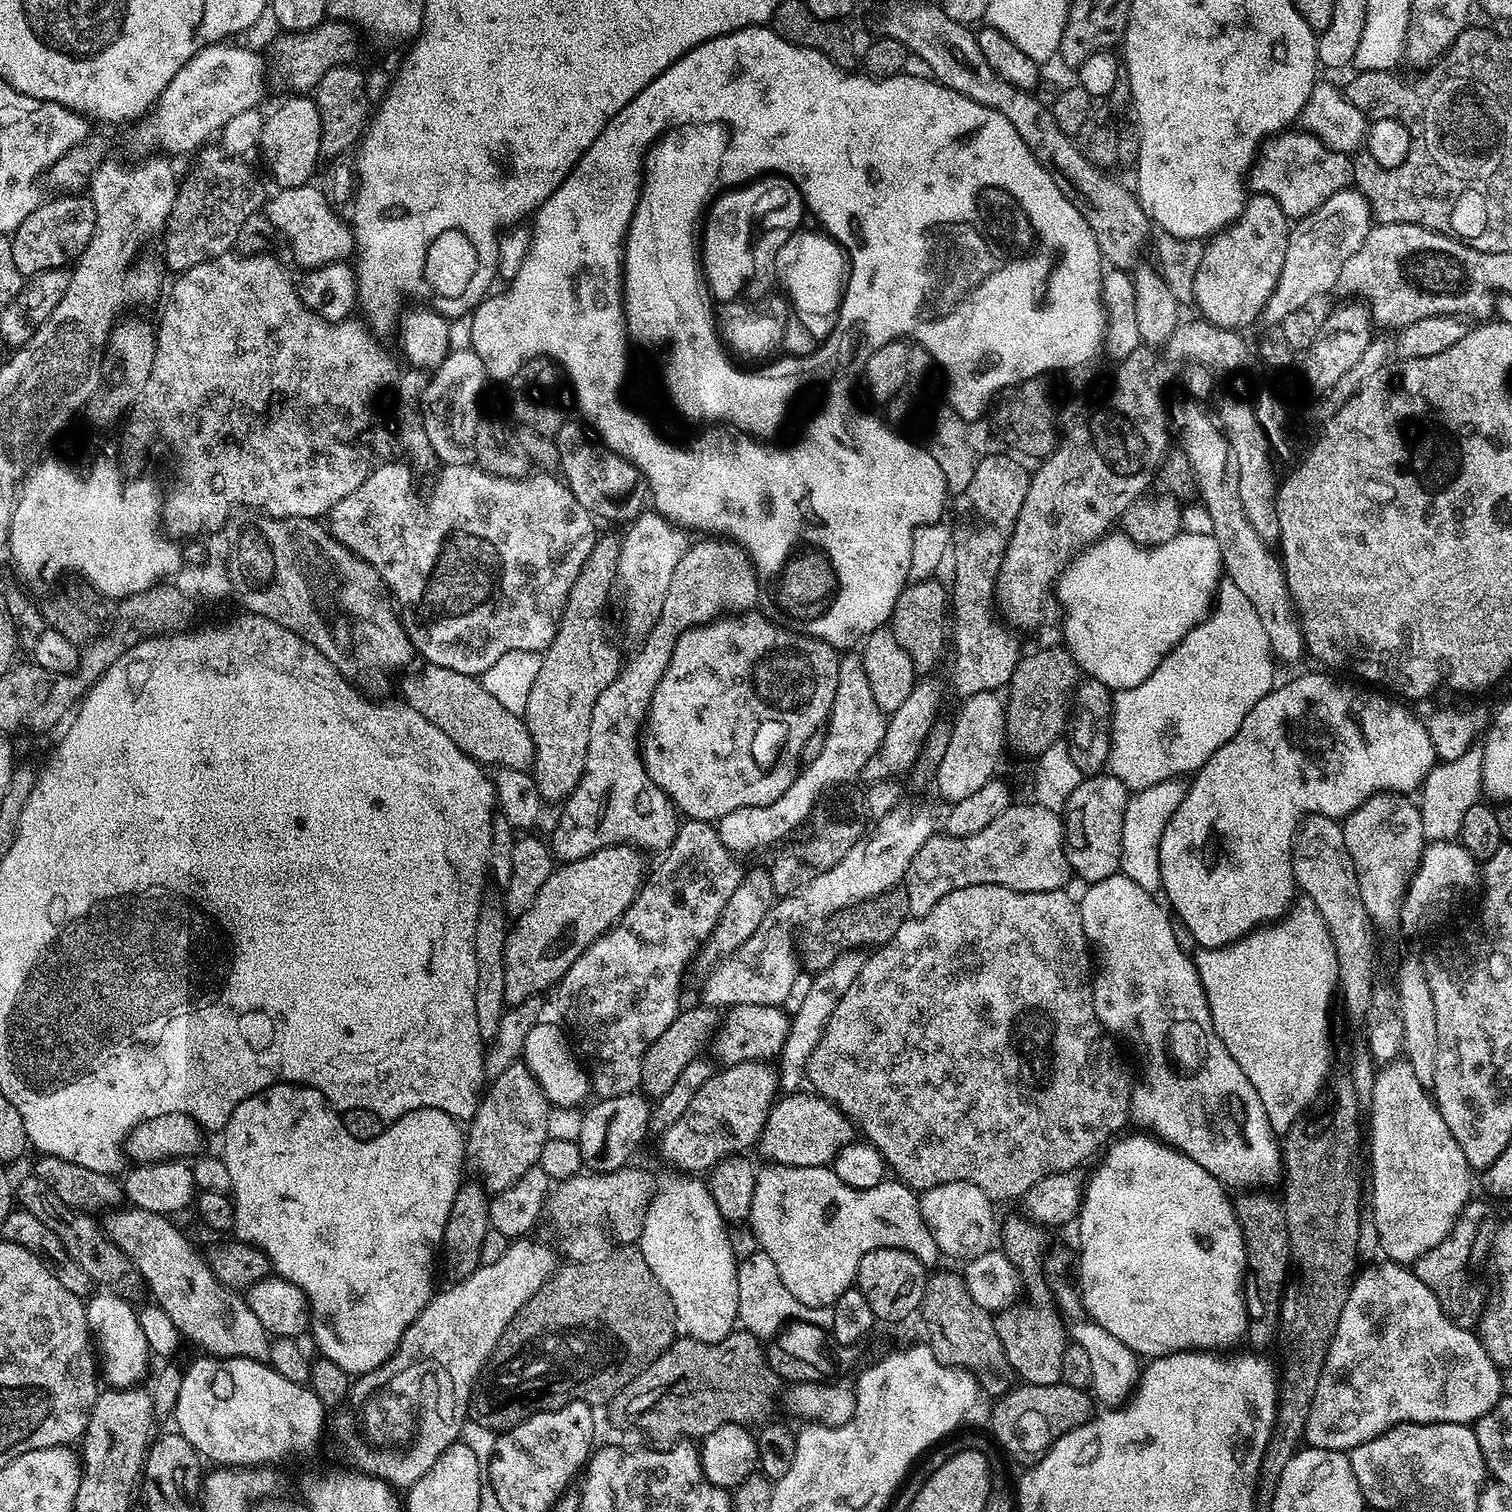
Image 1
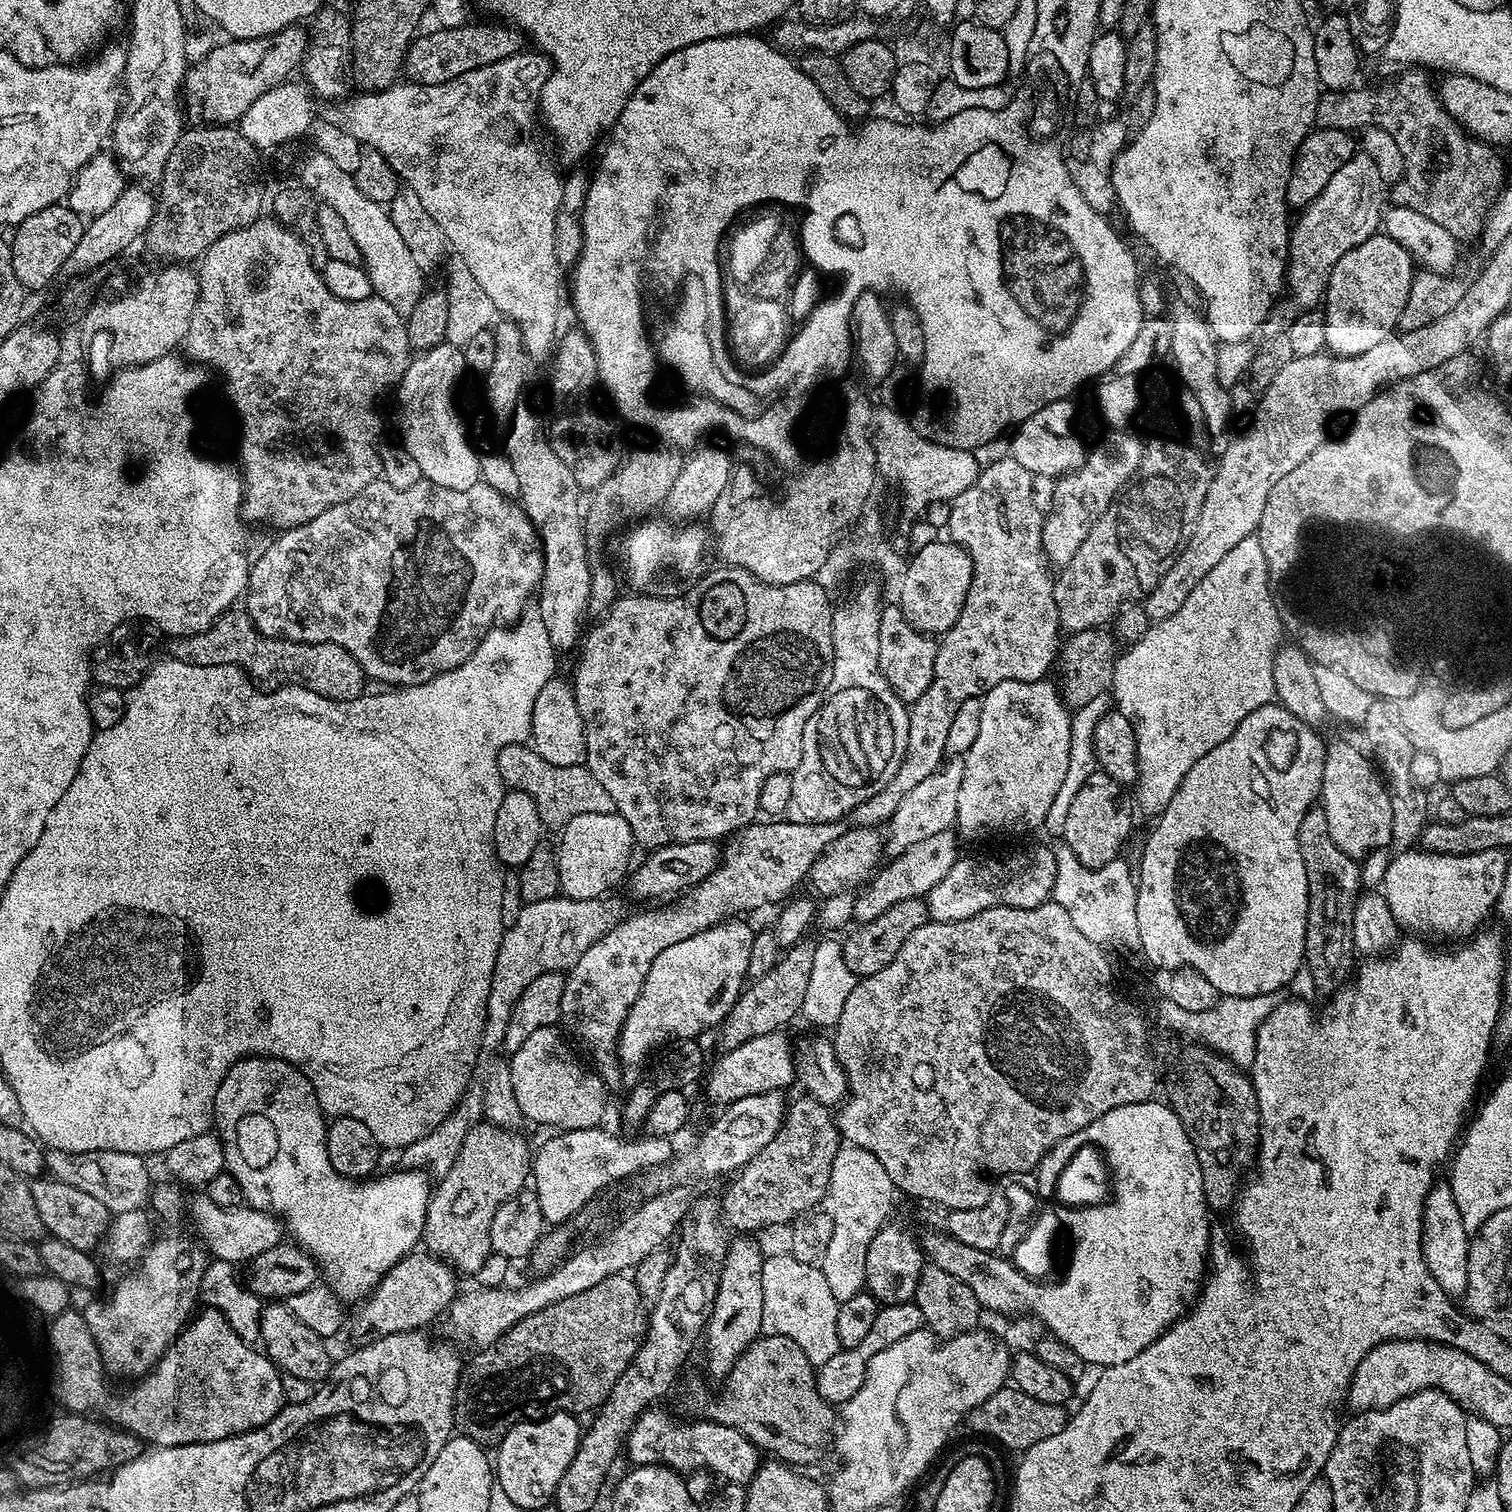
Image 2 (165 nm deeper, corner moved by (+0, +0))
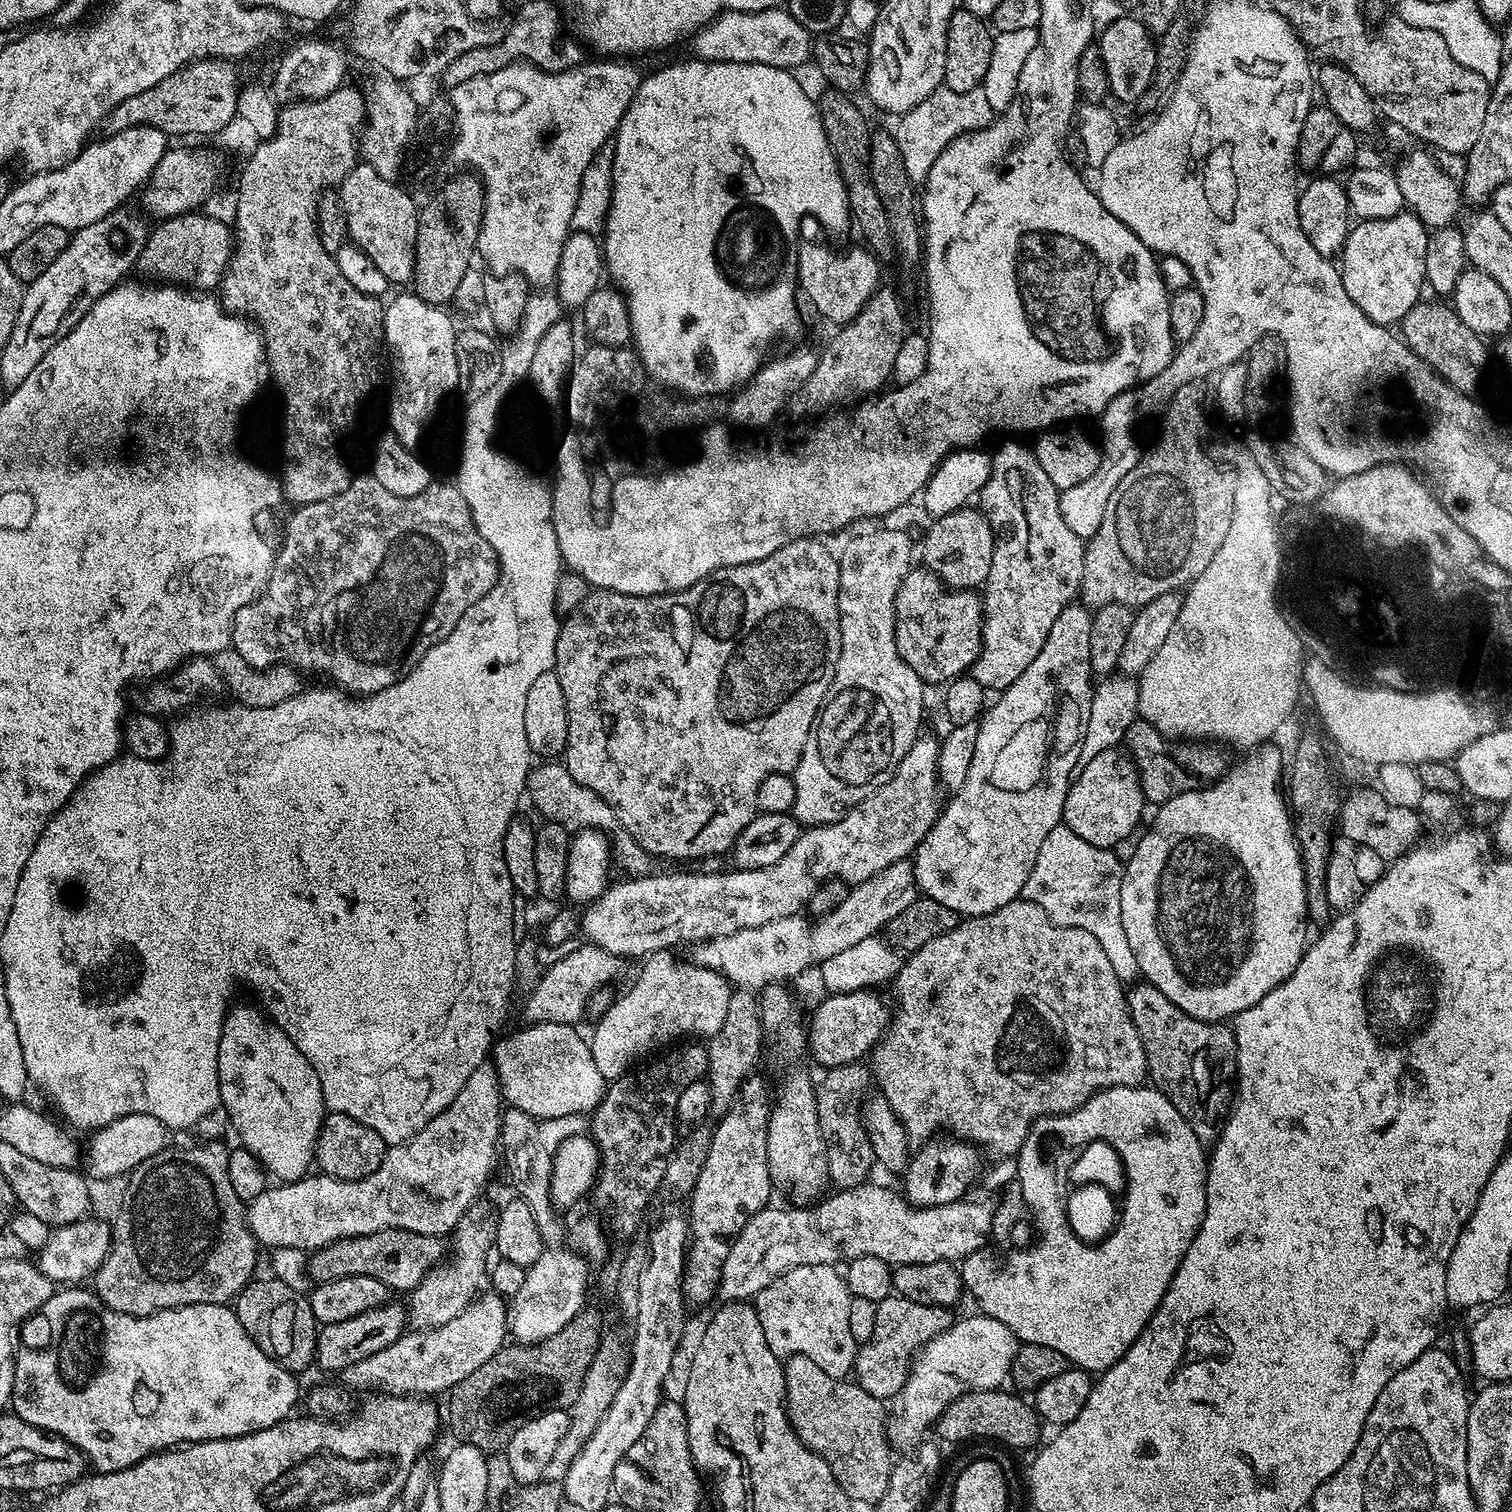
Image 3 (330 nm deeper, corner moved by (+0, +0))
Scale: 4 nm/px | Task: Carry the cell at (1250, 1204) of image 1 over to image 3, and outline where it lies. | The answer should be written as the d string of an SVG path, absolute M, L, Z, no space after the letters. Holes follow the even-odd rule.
M1136 982L1127 989L1128 1009L1132 1015L1134 1026L1142 1038L1142 1046L1148 1059L1148 1080L1157 1092L1168 1099L1186 1118L1190 1130L1205 1146L1215 1145L1216 1139L1228 1121L1228 1114L1234 1103L1234 1077L1236 1076L1236 1033L1227 1023L1199 1020L1186 1010L1174 1006L1162 990L1158 990L1147 982Z

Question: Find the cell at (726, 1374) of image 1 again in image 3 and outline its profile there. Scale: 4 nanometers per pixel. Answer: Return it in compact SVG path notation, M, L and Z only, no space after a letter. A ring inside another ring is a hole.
M805 1356L787 1357L783 1365L784 1402L798 1438L828 1463L849 1500L875 1505L886 1494L894 1463L894 1456L888 1453L885 1405L866 1394L859 1384L826 1374L822 1366L814 1366Z

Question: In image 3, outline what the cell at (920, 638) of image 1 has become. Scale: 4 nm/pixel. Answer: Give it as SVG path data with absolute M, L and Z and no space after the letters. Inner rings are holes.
M965 506L940 519L933 519L930 524L932 525L929 526L928 533L924 536L923 567L931 570L947 588L976 590L983 586L988 581L990 562L994 562L994 546L996 545L996 533L988 525L988 519L984 517L984 513L975 507Z

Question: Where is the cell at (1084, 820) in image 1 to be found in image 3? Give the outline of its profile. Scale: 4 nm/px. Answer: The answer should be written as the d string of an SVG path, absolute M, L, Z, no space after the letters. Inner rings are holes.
M1114 747L1083 762L1075 773L1068 786L1062 824L1092 846L1115 849L1123 839L1141 827L1140 815L1144 808L1146 801L1136 763L1127 751Z

